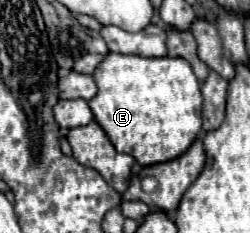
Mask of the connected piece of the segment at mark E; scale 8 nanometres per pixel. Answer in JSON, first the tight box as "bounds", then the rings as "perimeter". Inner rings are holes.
{"bounds":[90,53,202,165],"perimeter":[[[108,53],[102,59],[102,65],[98,65],[98,69],[92,73],[92,77],[98,87],[98,93],[94,95],[94,99],[90,99],[94,119],[102,125],[116,151],[132,155],[140,165],[154,165],[176,159],[202,133],[200,83],[186,59]]]}

